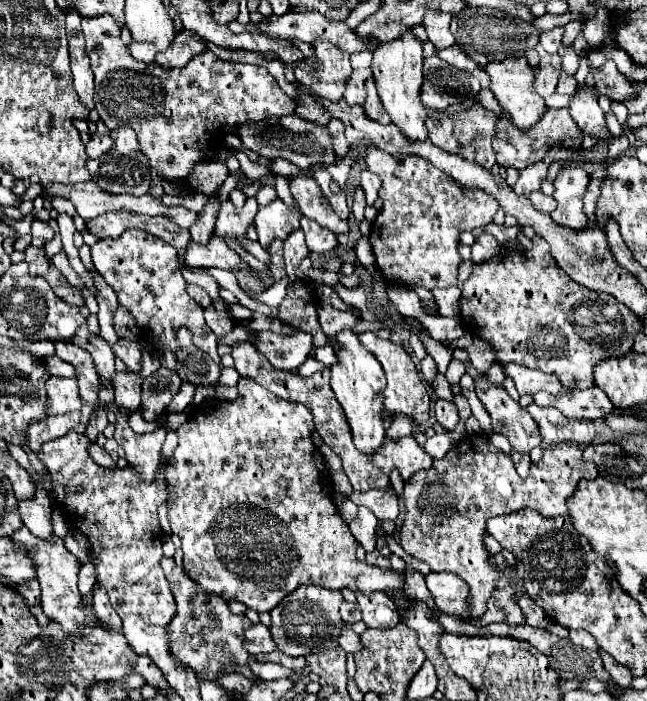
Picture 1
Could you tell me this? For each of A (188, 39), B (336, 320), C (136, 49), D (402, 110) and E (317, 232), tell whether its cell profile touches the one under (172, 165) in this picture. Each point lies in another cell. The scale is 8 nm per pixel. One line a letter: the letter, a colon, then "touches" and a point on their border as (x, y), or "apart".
A: touches (179, 66)
B: apart
C: touches (137, 60)
D: apart
E: apart

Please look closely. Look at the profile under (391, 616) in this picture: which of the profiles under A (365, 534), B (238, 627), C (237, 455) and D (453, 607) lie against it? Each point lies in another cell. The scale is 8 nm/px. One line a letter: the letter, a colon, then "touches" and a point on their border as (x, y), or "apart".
A: apart
B: apart
C: touches (370, 593)
D: apart

